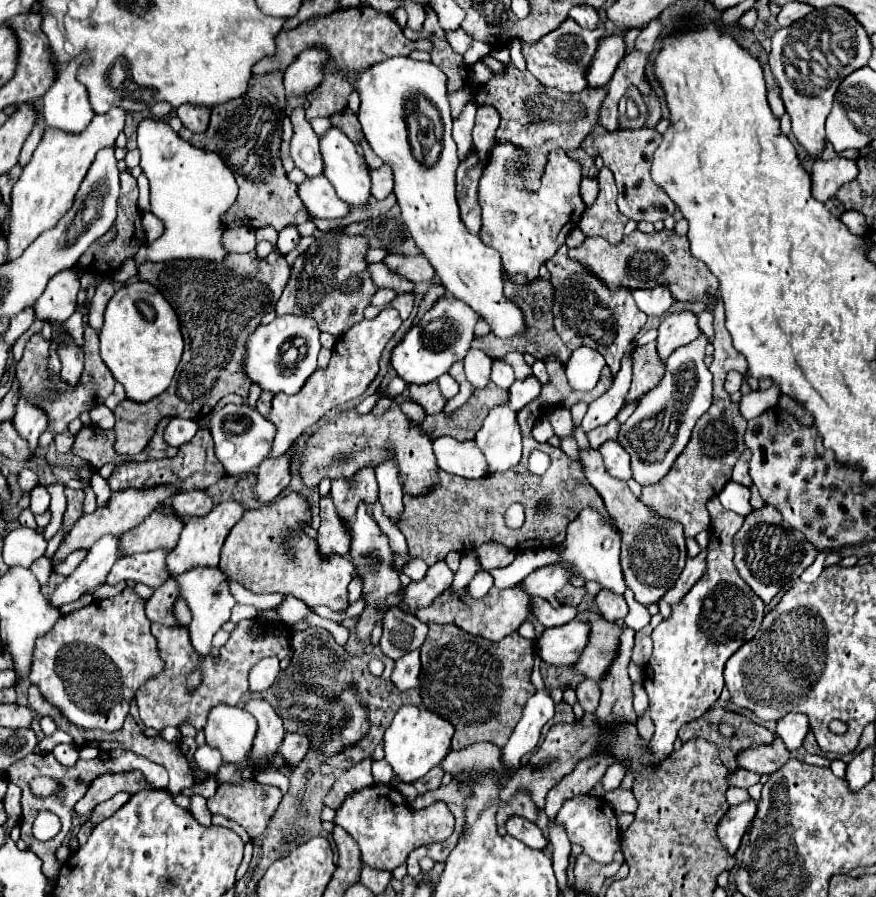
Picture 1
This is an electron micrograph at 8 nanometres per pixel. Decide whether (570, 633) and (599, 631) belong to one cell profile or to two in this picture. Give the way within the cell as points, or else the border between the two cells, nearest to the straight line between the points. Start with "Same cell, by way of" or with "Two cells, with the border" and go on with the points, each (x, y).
Two cells, with the border (573, 666), (575, 666), (576, 661), (579, 660), (580, 653), (583, 652), (584, 647), (588, 644), (589, 633), (588, 625), (578, 621), (576, 618)

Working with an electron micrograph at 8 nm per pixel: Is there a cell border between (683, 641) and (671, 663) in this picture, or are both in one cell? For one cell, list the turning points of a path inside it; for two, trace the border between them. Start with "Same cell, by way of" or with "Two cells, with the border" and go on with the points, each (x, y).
Same cell, by way of (675, 651)

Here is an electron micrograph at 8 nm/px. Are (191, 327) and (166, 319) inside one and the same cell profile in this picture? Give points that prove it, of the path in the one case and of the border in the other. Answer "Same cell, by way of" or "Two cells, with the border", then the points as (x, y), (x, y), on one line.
Two cells, with the border (179, 365), (182, 360), (185, 343), (180, 331), (178, 316), (174, 308), (160, 293), (160, 290), (149, 284)

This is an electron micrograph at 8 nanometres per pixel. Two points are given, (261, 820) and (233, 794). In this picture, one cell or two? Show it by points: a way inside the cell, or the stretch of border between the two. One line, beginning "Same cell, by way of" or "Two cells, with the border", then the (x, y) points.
Same cell, by way of (256, 821)

